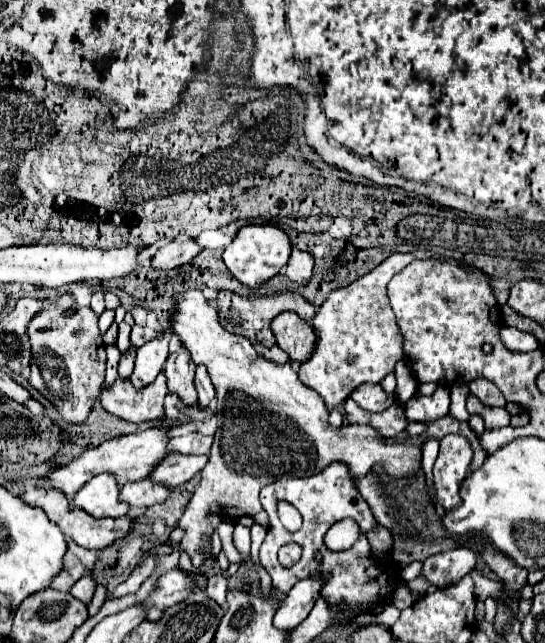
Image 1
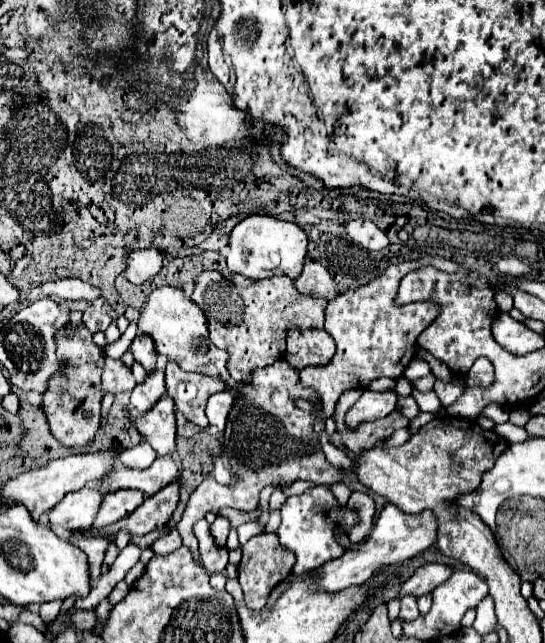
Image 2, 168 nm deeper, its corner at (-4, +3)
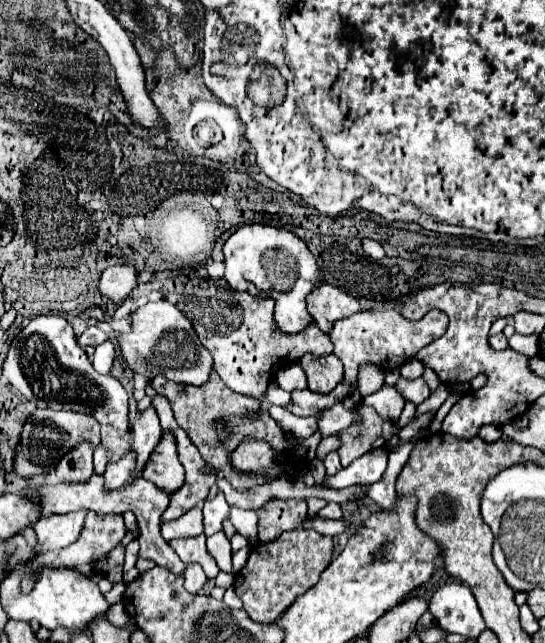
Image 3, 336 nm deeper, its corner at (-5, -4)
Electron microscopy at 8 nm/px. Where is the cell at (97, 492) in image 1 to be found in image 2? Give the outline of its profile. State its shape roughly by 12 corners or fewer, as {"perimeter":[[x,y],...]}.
{"perimeter":[[96,485],[68,493],[50,523],[70,531],[90,529],[102,505]]}

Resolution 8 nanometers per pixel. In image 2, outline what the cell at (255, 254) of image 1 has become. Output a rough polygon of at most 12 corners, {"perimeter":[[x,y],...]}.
{"perimeter":[[248,215],[230,233],[228,269],[296,279],[308,237]]}

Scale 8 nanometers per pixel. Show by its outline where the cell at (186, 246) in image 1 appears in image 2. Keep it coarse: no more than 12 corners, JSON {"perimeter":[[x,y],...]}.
{"perimeter":[[164,251],[130,253],[126,277],[140,285],[164,267]]}

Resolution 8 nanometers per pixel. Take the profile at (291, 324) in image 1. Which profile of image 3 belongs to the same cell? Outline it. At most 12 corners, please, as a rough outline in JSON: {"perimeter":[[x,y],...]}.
{"perimeter":[[335,354],[299,360],[309,390],[331,392],[343,380]]}

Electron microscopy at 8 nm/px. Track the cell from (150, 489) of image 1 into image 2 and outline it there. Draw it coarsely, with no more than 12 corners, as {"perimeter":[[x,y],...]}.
{"perimeter":[[138,489],[104,495],[94,529],[116,523],[144,501]]}

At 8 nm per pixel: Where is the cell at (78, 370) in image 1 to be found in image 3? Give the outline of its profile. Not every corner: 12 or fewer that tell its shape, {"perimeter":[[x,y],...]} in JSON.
{"perimeter":[[79,444],[57,464],[61,482],[87,482],[93,450]]}

